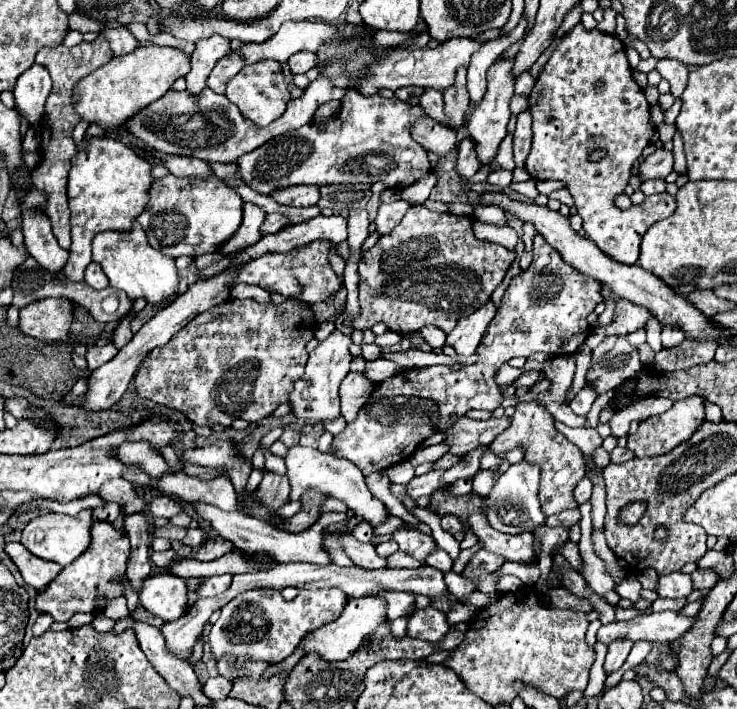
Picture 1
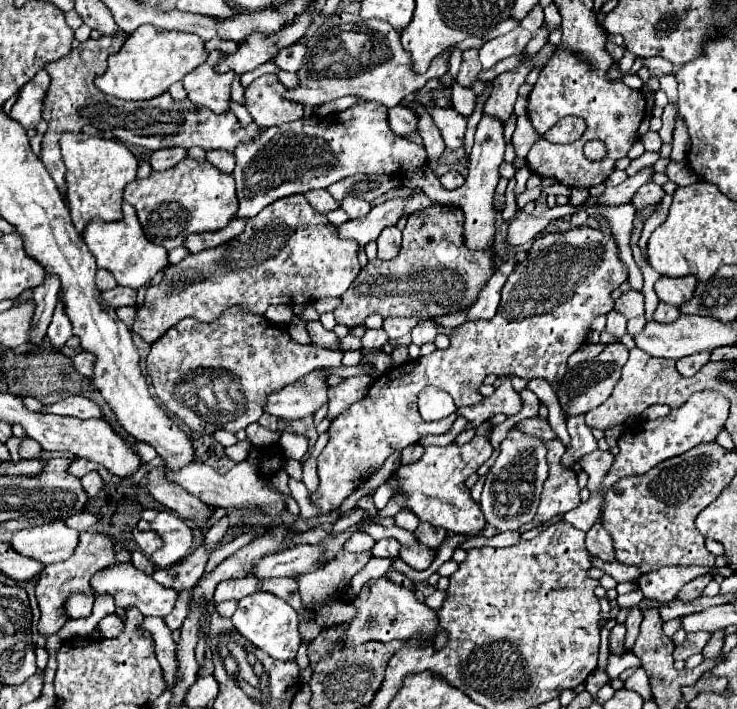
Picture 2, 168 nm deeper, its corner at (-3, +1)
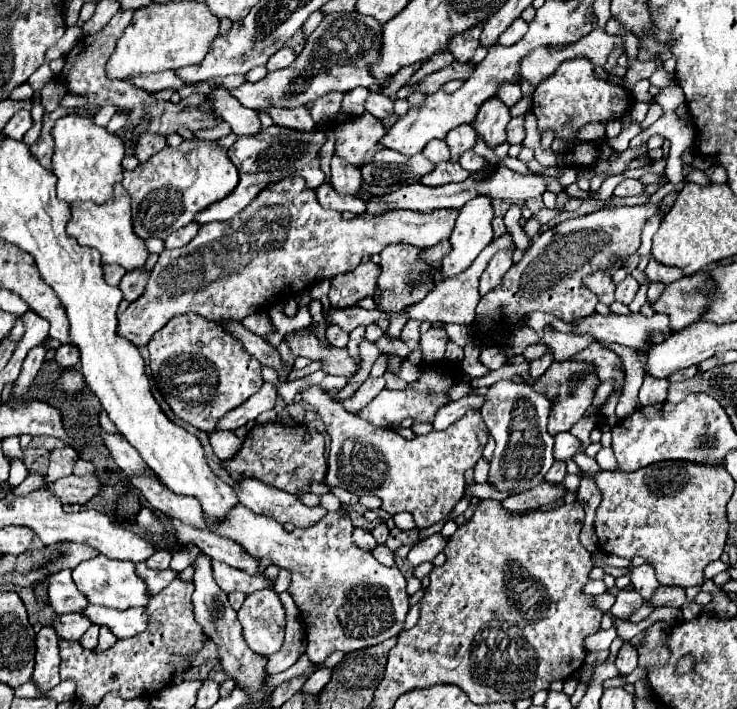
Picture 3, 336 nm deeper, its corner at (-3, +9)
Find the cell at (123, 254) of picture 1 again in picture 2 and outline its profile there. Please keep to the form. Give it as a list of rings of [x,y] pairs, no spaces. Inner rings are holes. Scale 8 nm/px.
[[[123,203],[123,219],[115,221],[115,223],[105,223],[101,219],[93,219],[85,231],[83,231],[83,239],[89,247],[89,251],[95,255],[97,265],[101,269],[107,269],[115,275],[115,281],[119,285],[125,287],[133,287],[133,289],[141,289],[145,287],[159,271],[163,271],[169,265],[169,255],[167,249],[161,249],[159,245],[151,243],[139,221],[135,215],[135,209],[129,203]]]

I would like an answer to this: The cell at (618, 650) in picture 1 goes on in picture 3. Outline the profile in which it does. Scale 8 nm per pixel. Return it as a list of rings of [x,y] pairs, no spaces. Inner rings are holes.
[[[621,589],[615,593],[615,605],[611,607],[613,617],[617,619],[627,619],[637,607],[641,607],[645,601],[639,593],[629,591],[629,589]]]

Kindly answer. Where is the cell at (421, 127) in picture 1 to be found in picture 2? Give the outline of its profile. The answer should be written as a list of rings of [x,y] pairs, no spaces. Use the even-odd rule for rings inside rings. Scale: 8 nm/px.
[[[397,105],[397,107],[389,109],[389,127],[397,135],[407,137],[407,135],[415,133],[417,131],[417,123],[419,123],[419,117],[409,107]]]

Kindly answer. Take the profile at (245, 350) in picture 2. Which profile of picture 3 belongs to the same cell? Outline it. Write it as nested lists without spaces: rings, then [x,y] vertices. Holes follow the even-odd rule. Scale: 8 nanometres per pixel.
[[[197,313],[173,317],[147,347],[153,381],[171,411],[201,431],[211,433],[227,411],[245,403],[263,385],[261,363],[245,351],[241,341]]]

